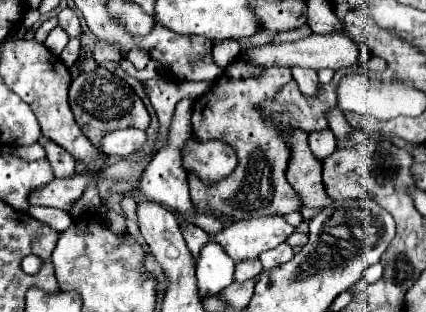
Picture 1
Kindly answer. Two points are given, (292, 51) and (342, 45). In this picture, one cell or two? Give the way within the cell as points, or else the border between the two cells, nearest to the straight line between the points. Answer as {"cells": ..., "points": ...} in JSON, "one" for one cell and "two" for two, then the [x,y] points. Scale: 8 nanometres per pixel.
{"cells":"one","points":[[317,47]]}

